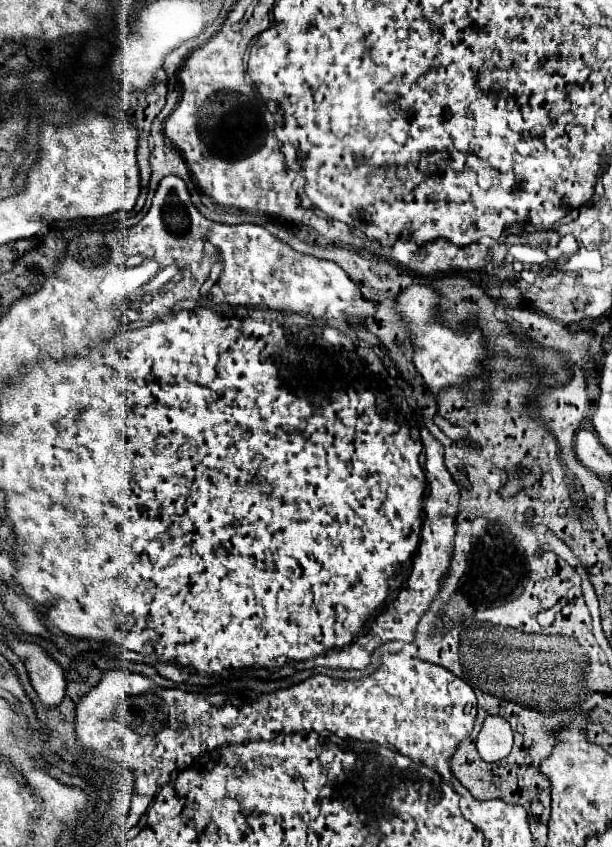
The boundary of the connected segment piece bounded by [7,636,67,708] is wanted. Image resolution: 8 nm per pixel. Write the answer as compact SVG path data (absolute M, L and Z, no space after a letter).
M7 638L7 644L13 648L13 652L25 662L31 684L35 692L39 694L41 702L47 708L57 706L65 696L65 674L63 668L39 646L27 640L19 638Z

